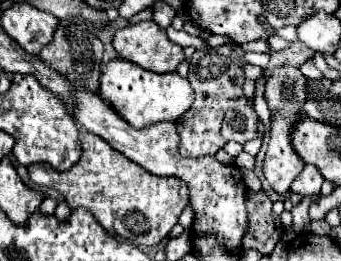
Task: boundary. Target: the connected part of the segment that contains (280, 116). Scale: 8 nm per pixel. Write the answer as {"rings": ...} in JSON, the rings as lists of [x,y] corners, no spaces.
{"rings":[[[281,65],[281,67],[273,67],[267,73],[267,83],[265,83],[265,101],[269,105],[271,111],[271,141],[267,147],[267,155],[263,161],[263,173],[269,181],[269,185],[279,193],[287,193],[293,179],[303,171],[305,163],[301,161],[301,157],[295,153],[293,145],[291,145],[291,133],[295,123],[299,121],[299,115],[303,113],[303,103],[307,99],[307,77],[299,71],[299,67],[293,65]]]}

